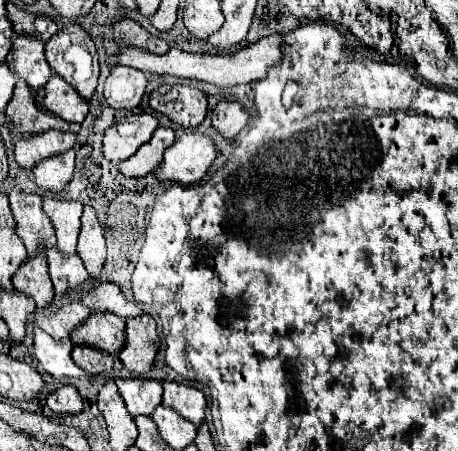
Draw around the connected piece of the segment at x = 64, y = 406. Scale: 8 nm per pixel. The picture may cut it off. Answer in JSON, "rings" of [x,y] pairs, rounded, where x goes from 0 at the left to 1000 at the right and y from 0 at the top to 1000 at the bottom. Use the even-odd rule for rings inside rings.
{"rings":[[[140,854],[100,880],[100,898],[122,920],[166,920],[179,911],[179,880],[170,876],[166,858]]]}

